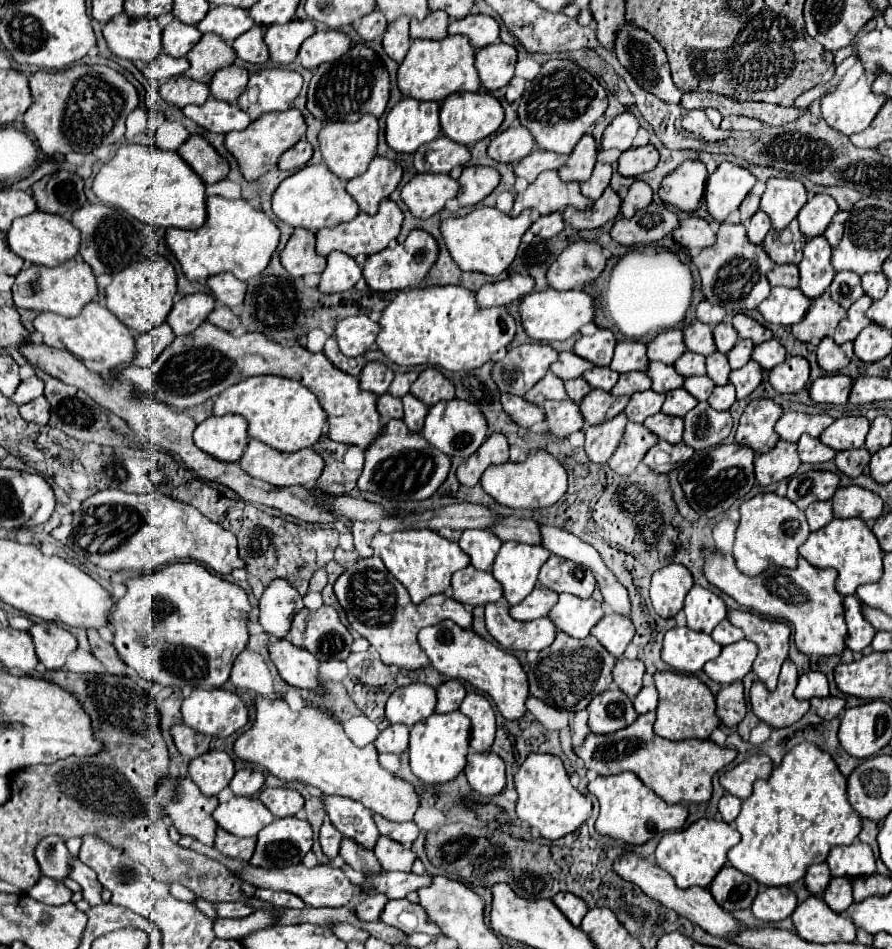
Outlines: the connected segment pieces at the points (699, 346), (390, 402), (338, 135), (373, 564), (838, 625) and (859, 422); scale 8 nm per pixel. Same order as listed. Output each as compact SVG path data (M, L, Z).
M695 321L683 329L683 335L685 335L685 345L689 351L705 355L705 357L715 353L715 343L713 343L713 335L711 335L709 325Z
M385 393L385 395L379 397L377 409L379 409L379 415L381 415L383 425L385 425L389 419L403 419L403 403L401 403L401 399L391 397L389 393Z
M363 115L357 123L327 123L319 133L319 147L325 165L341 181L349 181L365 173L369 161L377 153L377 119L373 115Z
M377 555L369 559L359 559L353 569L347 569L335 583L335 595L345 609L351 627L375 647L381 661L407 671L431 665L429 657L421 651L417 643L417 633L423 627L431 627L445 619L451 619L463 629L469 629L473 623L471 611L467 611L463 603L445 595L433 595L421 605L413 605L407 589L391 573L387 573L387 567Z
M703 549L703 575L719 591L733 597L739 605L749 607L771 619L785 619L795 629L795 643L805 655L835 655L845 649L847 625L843 617L843 601L835 591L837 571L817 569L803 557L797 559L797 569L767 567L761 575L749 577L735 565L731 553Z
M841 417L831 423L825 433L821 433L821 441L835 451L859 449L865 445L865 435L869 431L869 421L865 417Z

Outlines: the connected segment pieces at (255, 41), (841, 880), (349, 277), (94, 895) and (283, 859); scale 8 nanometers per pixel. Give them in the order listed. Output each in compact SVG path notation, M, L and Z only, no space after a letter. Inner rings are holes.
M259 25L239 35L239 39L235 39L231 47L245 63L265 63L269 59L269 51L263 41L263 29Z
M833 877L833 879L829 881L829 887L823 891L823 901L825 901L835 913L843 913L843 911L853 903L851 879L849 879L849 877Z
M333 251L327 255L327 267L321 273L317 289L321 293L343 293L361 279L361 269L353 257Z
M73 859L73 871L69 875L73 881L77 881L83 889L83 899L89 903L89 905L99 905L104 903L101 898L101 883L97 881L95 877L95 871L89 869L87 865L83 865L79 859Z
M297 817L275 819L261 829L259 843L249 863L255 867L289 867L301 863L311 851L313 831L309 821Z

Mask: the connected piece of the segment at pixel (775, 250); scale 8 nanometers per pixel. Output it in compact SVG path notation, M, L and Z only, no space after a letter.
M797 221L789 223L789 227L777 231L771 229L763 241L765 253L771 257L773 263L777 265L787 265L787 263L799 263L805 247L805 237L799 231Z

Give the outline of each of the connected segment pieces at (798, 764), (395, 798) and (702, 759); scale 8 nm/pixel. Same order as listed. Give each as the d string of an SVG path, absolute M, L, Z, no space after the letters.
M803 741L783 757L781 765L771 771L769 779L759 779L753 785L753 793L743 801L735 827L741 833L741 841L727 853L729 863L741 873L757 879L761 885L781 887L803 879L807 867L825 861L831 847L851 845L861 831L861 817L847 801L847 779L841 775L831 755L817 745Z
M257 697L255 705L257 717L253 727L235 743L235 755L239 759L259 763L283 781L299 781L321 789L323 795L339 795L359 801L389 821L413 821L413 815L419 809L419 797L413 785L385 771L377 761L373 745L363 749L353 745L343 727L317 707L307 707L305 711L295 713L283 699L269 701L265 697Z
M653 713L639 715L631 727L625 727L609 735L587 733L579 747L573 747L575 755L583 759L585 769L593 769L599 775L615 775L623 771L635 773L649 789L653 789L669 805L675 803L703 803L711 799L711 777L727 767L737 751L719 747L713 741L683 739L669 741L653 733Z

